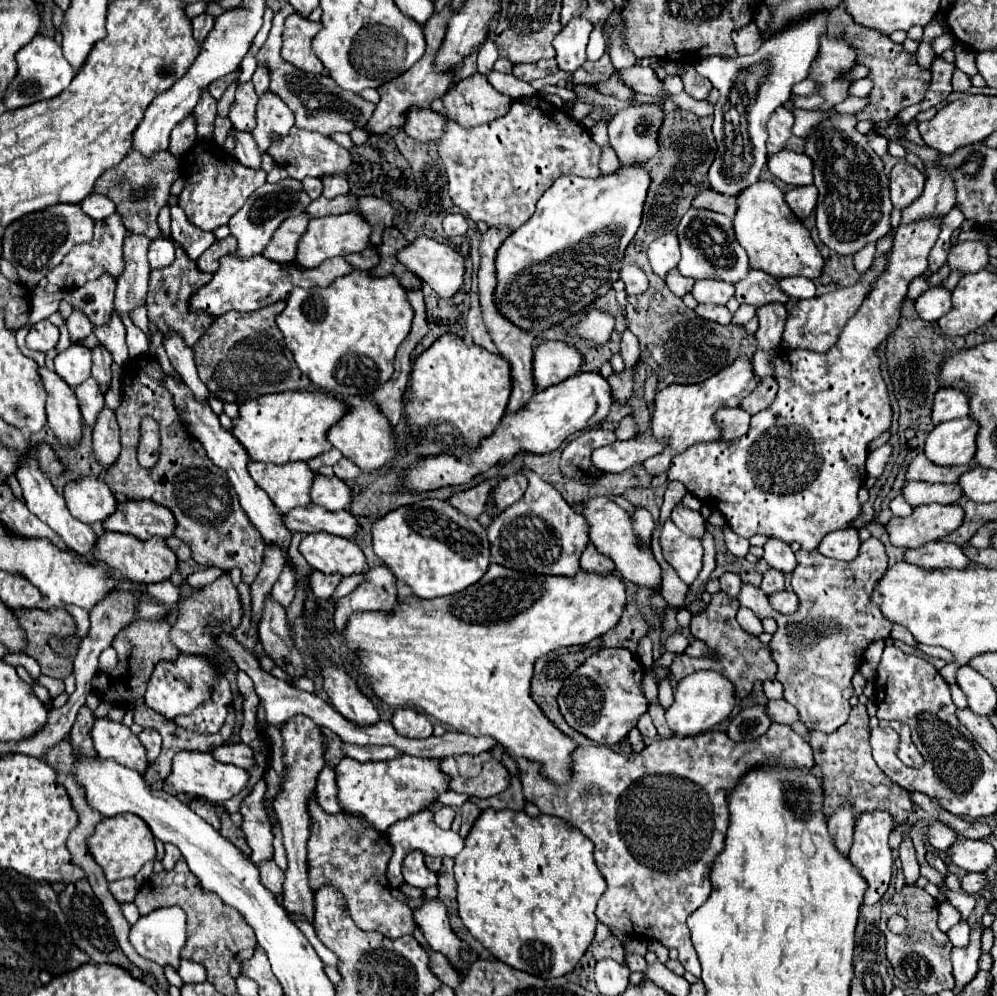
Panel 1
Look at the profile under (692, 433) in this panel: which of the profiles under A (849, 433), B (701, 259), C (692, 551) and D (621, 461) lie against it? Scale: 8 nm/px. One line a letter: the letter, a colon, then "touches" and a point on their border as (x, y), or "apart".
A: touches (688, 448)
B: apart
C: apart
D: touches (661, 450)

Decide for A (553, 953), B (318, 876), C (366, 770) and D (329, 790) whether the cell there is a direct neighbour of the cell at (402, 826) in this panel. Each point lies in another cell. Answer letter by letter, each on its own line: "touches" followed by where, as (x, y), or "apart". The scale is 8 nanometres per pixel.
A: touches (462, 848)
B: touches (389, 860)
C: touches (407, 816)
D: apart

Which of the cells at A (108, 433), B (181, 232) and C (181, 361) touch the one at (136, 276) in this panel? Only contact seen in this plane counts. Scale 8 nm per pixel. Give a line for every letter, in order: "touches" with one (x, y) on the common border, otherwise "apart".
A: apart
B: apart
C: apart

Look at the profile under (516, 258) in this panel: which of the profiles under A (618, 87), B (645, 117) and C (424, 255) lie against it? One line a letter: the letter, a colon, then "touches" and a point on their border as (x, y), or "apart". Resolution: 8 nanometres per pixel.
A: apart
B: touches (632, 163)
C: apart

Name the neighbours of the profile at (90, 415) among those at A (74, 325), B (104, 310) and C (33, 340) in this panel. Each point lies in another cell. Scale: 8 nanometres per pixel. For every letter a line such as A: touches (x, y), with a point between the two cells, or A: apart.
A: apart
B: apart
C: apart

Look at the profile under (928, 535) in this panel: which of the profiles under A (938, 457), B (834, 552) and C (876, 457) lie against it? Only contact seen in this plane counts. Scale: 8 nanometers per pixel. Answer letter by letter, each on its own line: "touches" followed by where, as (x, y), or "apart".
A: apart
B: apart
C: apart

